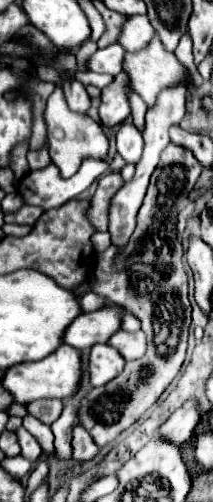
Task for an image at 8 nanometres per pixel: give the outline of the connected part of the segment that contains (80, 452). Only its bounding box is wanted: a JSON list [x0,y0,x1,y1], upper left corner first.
[72,426,98,462]

